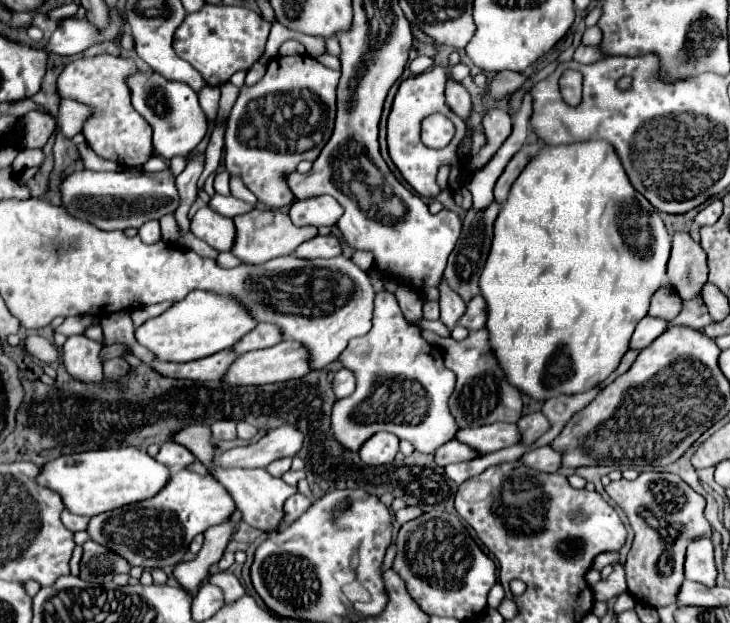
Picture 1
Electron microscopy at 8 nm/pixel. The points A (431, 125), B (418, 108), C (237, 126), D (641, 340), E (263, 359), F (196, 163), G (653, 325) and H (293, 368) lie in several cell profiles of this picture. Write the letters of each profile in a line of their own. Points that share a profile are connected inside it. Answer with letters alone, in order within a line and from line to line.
A
B
C
D G
E H
F

